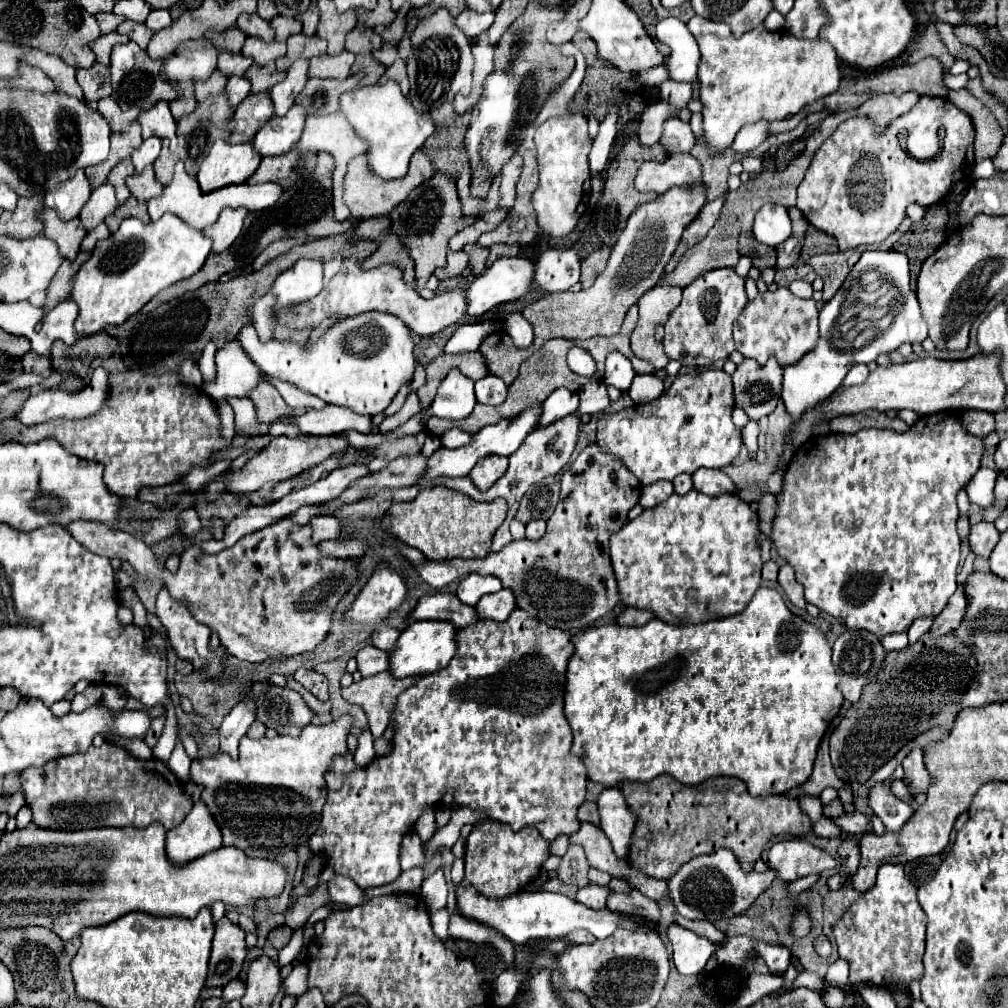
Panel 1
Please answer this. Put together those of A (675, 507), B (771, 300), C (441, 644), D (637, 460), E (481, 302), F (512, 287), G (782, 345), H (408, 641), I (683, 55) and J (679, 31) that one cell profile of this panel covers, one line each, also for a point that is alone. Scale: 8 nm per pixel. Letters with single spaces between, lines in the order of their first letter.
A
B G
C H
D
E F
I J

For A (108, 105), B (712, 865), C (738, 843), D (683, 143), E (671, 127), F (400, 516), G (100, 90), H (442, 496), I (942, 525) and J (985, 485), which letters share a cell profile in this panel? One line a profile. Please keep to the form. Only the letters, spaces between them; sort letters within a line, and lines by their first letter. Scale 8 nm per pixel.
A
B
C
D E
F H
G
I
J

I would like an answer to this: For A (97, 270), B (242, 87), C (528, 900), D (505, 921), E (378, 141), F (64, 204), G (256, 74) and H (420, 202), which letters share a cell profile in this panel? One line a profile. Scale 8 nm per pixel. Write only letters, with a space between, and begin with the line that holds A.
A
B
C D
E
F
G
H

